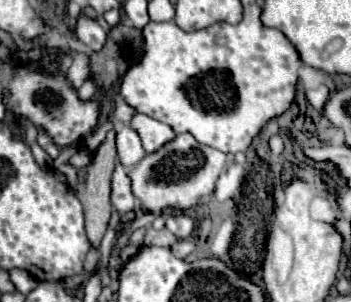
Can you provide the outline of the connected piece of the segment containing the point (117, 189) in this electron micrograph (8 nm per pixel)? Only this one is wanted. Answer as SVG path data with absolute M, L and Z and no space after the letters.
M116 165L114 175L112 175L112 193L110 193L112 207L118 213L128 213L136 207L136 199L130 191L130 179L126 177L126 171L122 165Z

